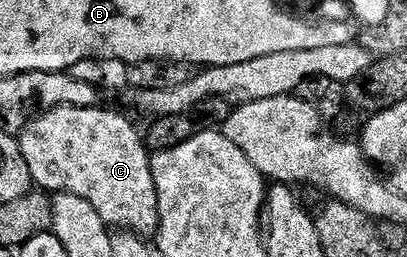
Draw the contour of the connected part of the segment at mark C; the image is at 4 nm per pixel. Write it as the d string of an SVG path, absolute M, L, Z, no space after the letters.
M97 106L94 108L55 108L49 112L45 112L42 116L37 116L35 120L29 122L24 131L19 133L18 139L20 149L22 150L22 158L26 158L26 166L30 166L30 174L32 175L33 185L37 189L43 190L49 194L78 194L78 198L86 198L86 202L90 202L90 206L94 206L94 210L98 210L98 214L102 218L102 222L107 224L109 229L123 230L125 232L135 232L136 235L145 238L155 237L156 231L160 228L160 215L158 214L158 190L154 186L154 174L152 173L152 156L149 153L148 145L145 137L136 133L136 128L123 116L120 112L111 112L105 106Z

